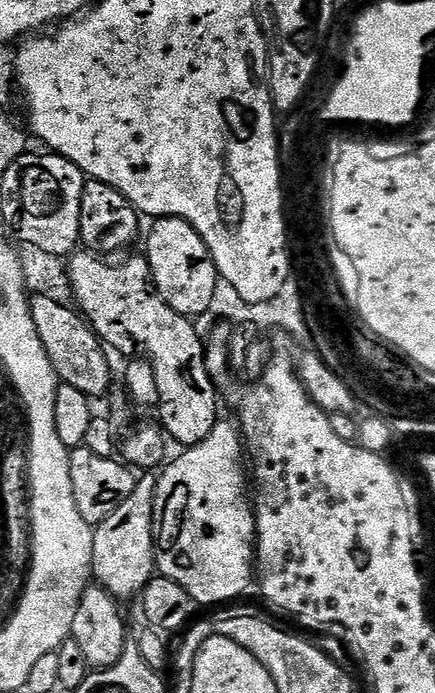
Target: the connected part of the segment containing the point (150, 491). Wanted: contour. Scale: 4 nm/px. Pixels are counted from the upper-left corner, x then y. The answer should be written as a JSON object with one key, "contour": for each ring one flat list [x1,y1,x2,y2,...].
{"contour":[[144,474,139,477,134,486,134,494,110,514,102,523,95,525,92,534,92,576,99,587,105,588,111,596,123,598,123,596,139,597,144,587,150,583,156,568,156,549,152,543,152,500,156,497,157,477,152,474]]}

